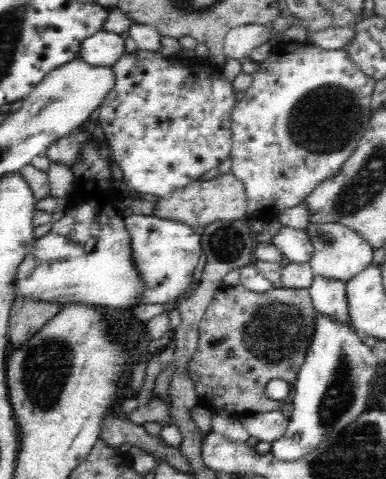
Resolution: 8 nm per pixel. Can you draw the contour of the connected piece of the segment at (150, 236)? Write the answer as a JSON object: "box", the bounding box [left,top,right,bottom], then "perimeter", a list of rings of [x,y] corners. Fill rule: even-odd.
{"box":[123,214,200,303],"perimeter":[[[134,214],[123,220],[132,241],[133,263],[145,284],[144,293],[136,303],[168,303],[177,299],[190,285],[194,268],[200,261],[199,234],[192,226],[168,218]]]}

